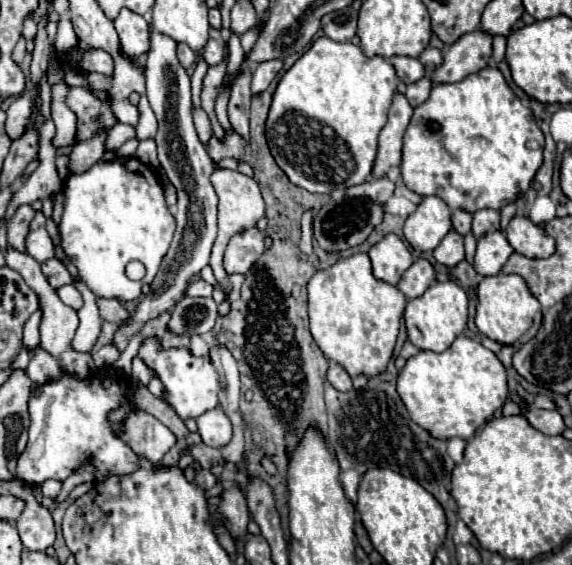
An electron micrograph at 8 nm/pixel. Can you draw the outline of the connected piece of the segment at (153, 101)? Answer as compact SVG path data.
M152 32L150 34L150 54L146 60L146 94L150 100L150 106L158 118L158 160L160 166L166 170L168 180L178 190L178 204L176 204L176 232L170 244L170 250L166 252L160 272L150 284L150 292L142 296L142 302L138 304L136 312L128 320L128 324L120 326L116 332L114 344L124 350L128 340L140 332L140 326L160 316L162 312L170 310L176 302L182 300L188 282L200 274L204 266L208 266L210 250L216 240L216 204L218 196L210 184L210 174L214 170L214 164L204 150L202 142L198 140L198 134L192 124L192 94L190 94L190 78L186 70L180 66L176 58L176 42L164 34Z

